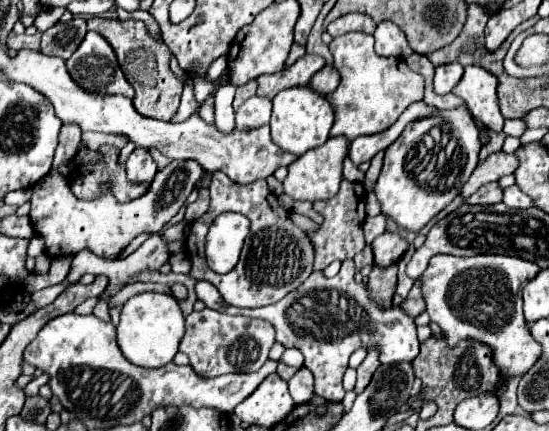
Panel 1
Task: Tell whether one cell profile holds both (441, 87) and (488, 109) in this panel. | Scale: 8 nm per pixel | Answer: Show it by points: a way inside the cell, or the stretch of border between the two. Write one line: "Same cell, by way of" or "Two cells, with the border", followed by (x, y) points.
Two cells, with the border (452, 93), (454, 87), (458, 85), (460, 79), (462, 78), (462, 75), (464, 74), (465, 66)

